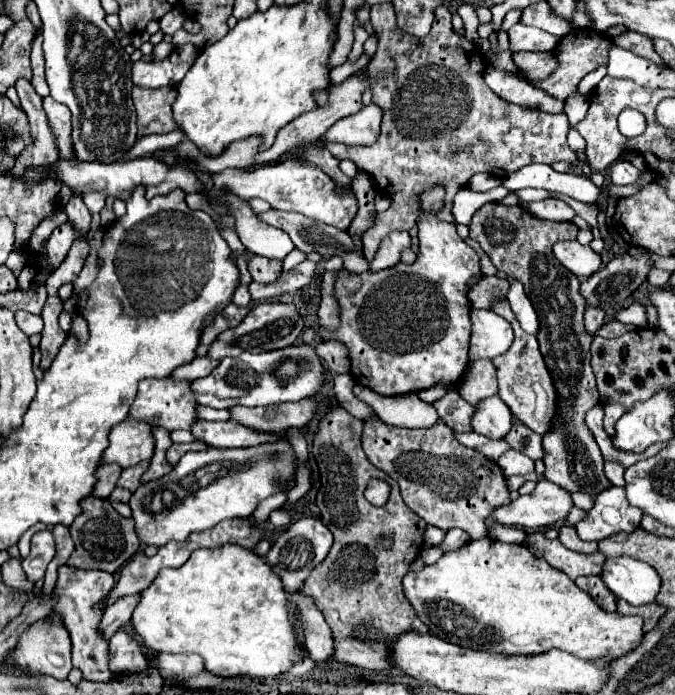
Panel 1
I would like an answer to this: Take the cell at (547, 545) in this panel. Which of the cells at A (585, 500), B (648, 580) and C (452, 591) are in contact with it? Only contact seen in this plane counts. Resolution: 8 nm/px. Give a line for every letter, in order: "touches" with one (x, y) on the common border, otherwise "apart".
A: apart
B: touches (602, 566)
C: touches (548, 563)

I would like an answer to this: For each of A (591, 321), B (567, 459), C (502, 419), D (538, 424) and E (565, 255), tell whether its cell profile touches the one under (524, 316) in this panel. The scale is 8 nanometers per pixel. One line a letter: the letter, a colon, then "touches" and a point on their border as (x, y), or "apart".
A: apart
B: touches (528, 299)
C: apart
D: touches (517, 319)
E: apart

